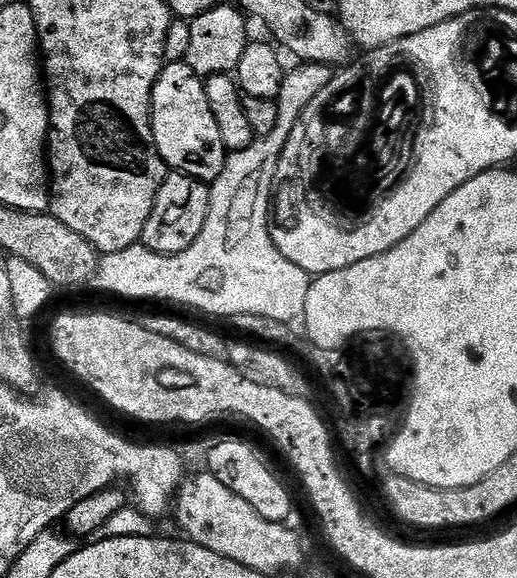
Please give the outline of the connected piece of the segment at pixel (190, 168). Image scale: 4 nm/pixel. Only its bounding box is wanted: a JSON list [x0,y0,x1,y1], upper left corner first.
[150,62,227,182]

